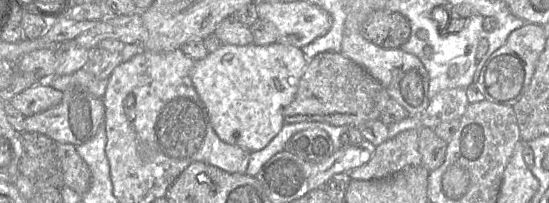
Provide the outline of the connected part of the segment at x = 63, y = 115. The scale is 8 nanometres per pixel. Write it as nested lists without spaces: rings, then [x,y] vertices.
[[[76,86],[63,91],[63,98],[58,105],[41,113],[25,117],[23,131],[38,132],[50,137],[56,143],[69,143],[77,146],[92,139],[104,120],[103,99],[94,96],[81,86]]]

